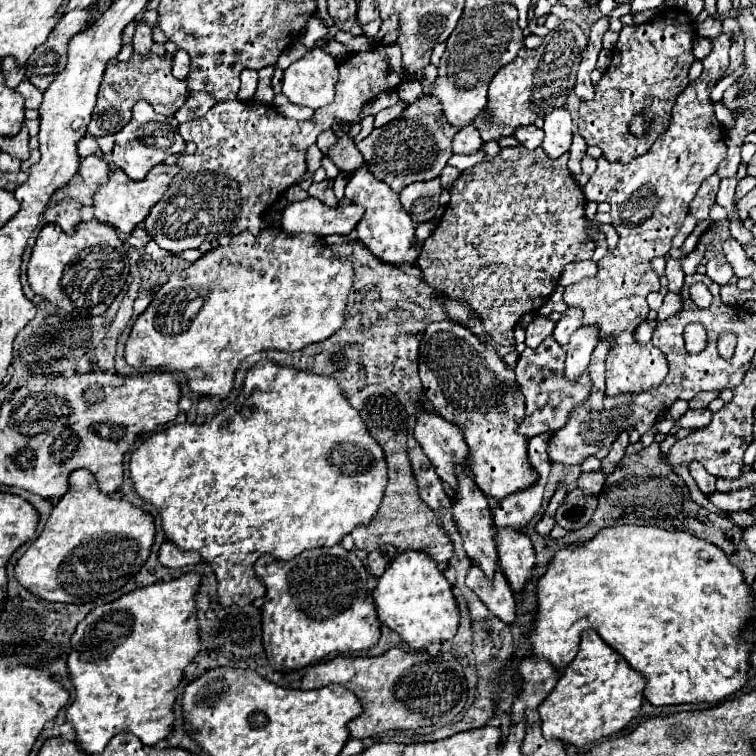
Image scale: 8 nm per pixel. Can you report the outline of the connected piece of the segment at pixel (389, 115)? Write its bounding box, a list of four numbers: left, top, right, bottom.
[375,100,405,126]

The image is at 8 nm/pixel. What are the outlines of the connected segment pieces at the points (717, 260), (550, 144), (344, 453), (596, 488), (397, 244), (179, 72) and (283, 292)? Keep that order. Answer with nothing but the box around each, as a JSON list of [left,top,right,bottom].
[[707,254,735,286],[541,108,573,158],[129,360,387,606],[577,472,605,496],[345,166,419,264],[173,50,191,80],[125,226,353,398]]

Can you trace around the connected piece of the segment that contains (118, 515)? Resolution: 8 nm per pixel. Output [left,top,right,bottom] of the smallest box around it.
[15,468,155,604]

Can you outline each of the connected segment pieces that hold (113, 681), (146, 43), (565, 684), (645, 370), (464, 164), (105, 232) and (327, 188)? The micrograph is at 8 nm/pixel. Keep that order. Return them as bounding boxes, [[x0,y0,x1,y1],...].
[[67,572,201,752],[133,22,153,54],[537,630,645,746],[563,34,731,396],[449,152,483,170],[27,218,129,316],[307,178,339,206]]

